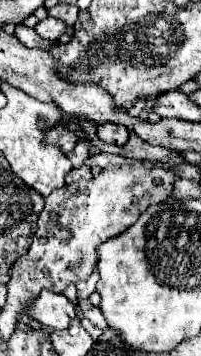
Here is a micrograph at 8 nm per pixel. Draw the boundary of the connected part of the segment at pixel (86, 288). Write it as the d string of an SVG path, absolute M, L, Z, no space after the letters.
M95 270L87 280L81 280L81 282L77 282L77 290L79 290L79 300L81 298L89 298L89 294L95 290L95 284L97 284L97 280L99 280L99 272Z

